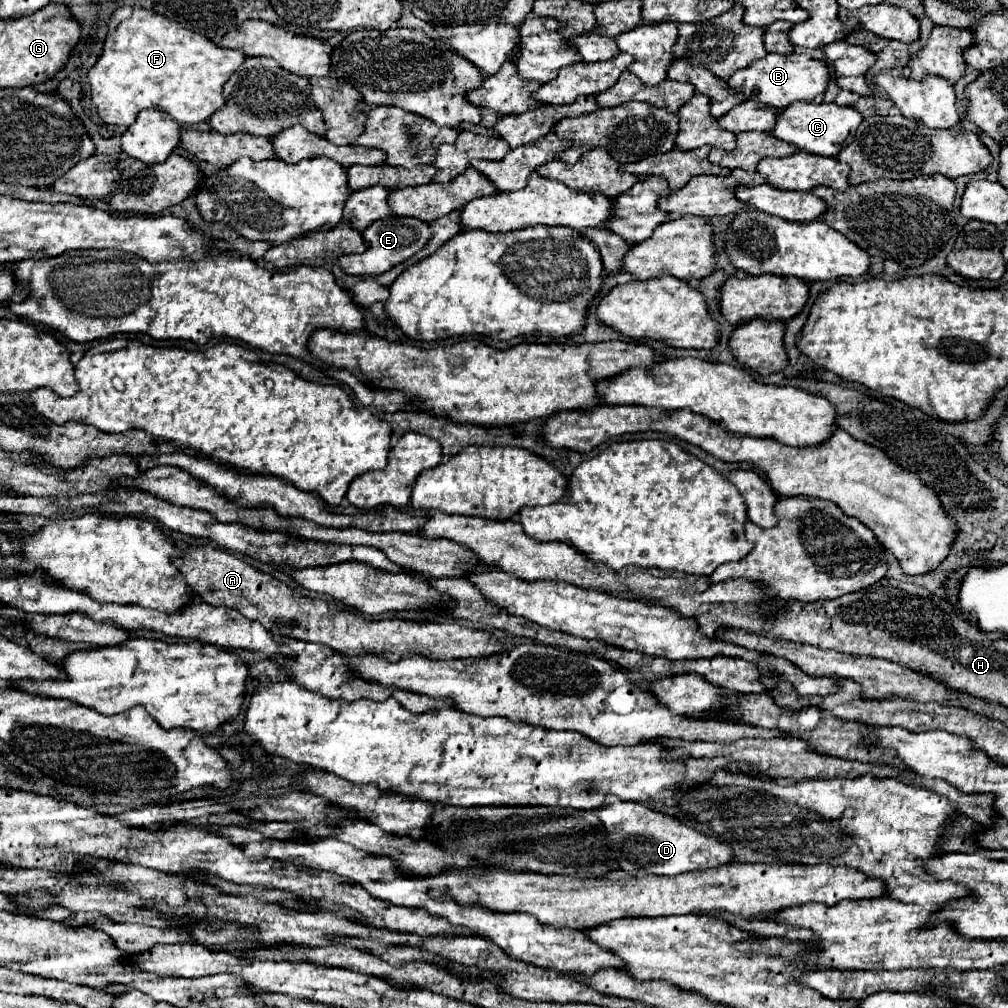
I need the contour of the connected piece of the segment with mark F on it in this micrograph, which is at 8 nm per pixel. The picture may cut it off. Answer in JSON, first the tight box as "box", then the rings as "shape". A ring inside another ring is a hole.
{"box":[88,6,246,128],"shape":[[[120,6],[110,16],[102,54],[88,72],[92,104],[106,124],[122,128],[128,128],[134,122],[136,114],[144,108],[158,108],[170,114],[180,124],[198,124],[208,120],[224,104],[222,86],[230,78],[230,74],[244,62],[244,58],[246,56],[240,54],[240,50],[220,48],[202,34],[192,32],[178,22],[168,20],[166,16],[148,12],[142,6]]]}

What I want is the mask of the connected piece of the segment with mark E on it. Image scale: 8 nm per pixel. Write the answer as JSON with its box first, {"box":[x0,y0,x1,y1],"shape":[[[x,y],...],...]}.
{"box":[338,216,430,276],"shape":[[[386,216],[382,220],[372,222],[364,232],[364,244],[366,250],[362,254],[344,254],[338,256],[338,266],[352,276],[378,276],[386,270],[390,270],[392,266],[408,260],[410,256],[414,256],[418,250],[422,250],[428,240],[430,240],[430,228],[426,222],[416,220],[416,218],[402,218],[402,216]]]}

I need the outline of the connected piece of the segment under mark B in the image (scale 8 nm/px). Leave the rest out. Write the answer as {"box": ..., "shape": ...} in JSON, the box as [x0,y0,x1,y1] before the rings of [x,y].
{"box":[726,54,830,108],"shape":[[[766,54],[764,58],[752,62],[750,66],[738,70],[736,74],[732,74],[732,78],[726,82],[730,90],[734,92],[742,92],[746,100],[754,100],[772,108],[786,108],[788,104],[796,102],[796,100],[804,100],[804,102],[812,102],[818,94],[822,94],[828,86],[830,80],[830,70],[824,62],[820,60],[812,60],[804,54]]]}

